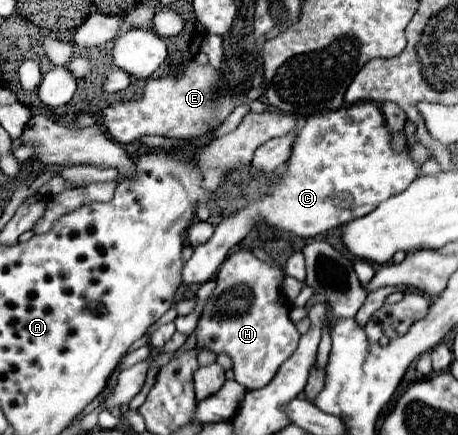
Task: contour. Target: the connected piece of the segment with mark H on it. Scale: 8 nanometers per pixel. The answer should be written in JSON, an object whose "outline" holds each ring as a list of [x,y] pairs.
{"outline":[[[239,249],[221,265],[217,287],[197,323],[197,349],[229,355],[235,381],[247,389],[265,387],[299,343],[299,331],[289,319],[289,307],[281,303],[281,281],[283,271],[279,267],[259,261],[249,249]]]}

